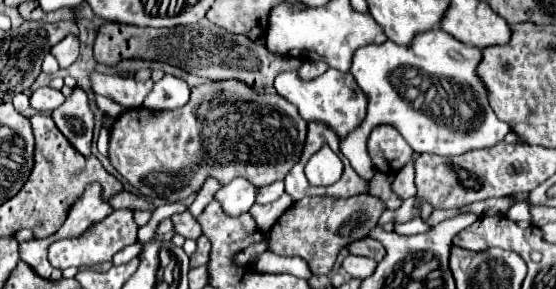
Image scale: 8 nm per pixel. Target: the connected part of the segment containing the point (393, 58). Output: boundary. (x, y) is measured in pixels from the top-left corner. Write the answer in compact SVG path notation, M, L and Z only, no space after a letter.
M440 28L416 34L410 46L386 40L384 44L370 44L356 50L350 72L366 94L368 108L362 124L340 140L340 150L352 168L366 180L374 176L376 168L372 166L366 142L370 132L382 124L398 128L414 152L438 156L460 156L502 142L510 128L496 118L486 102L486 90L474 74L478 62L478 48L458 42Z

